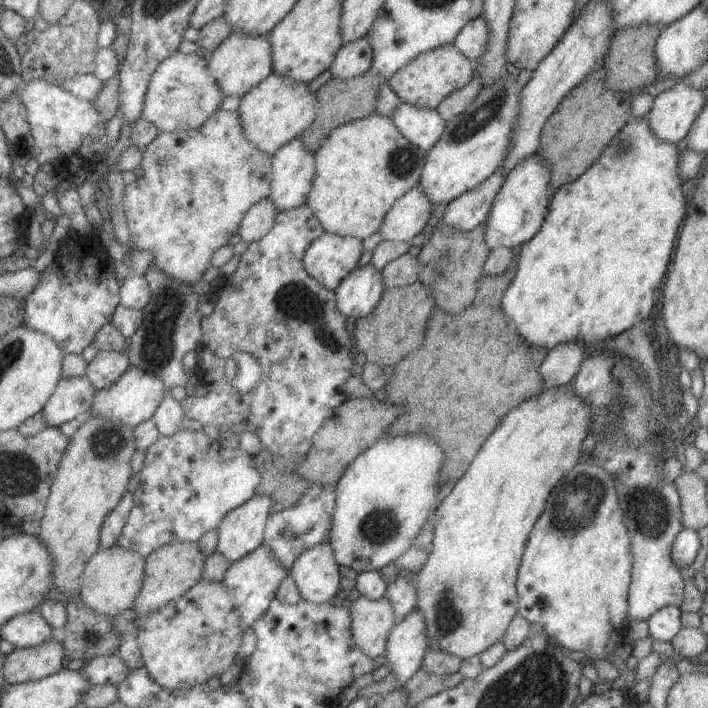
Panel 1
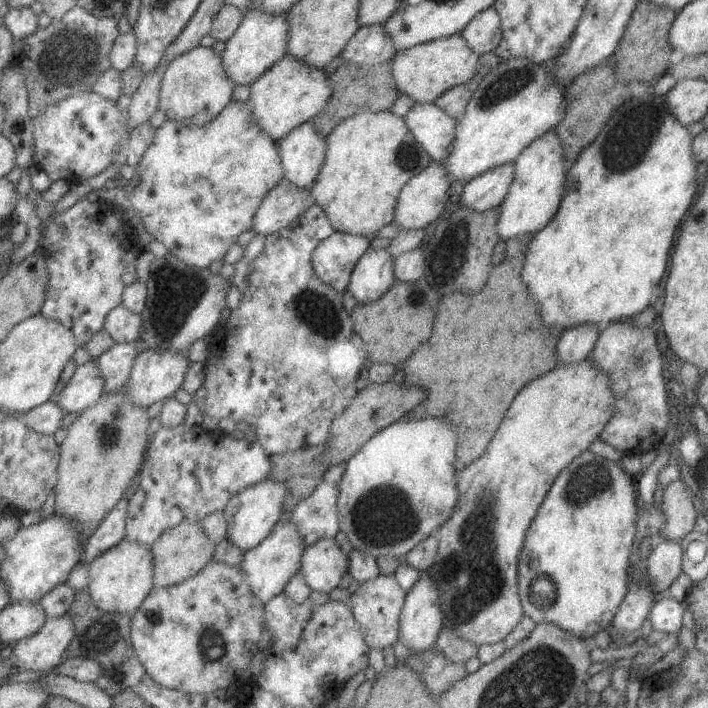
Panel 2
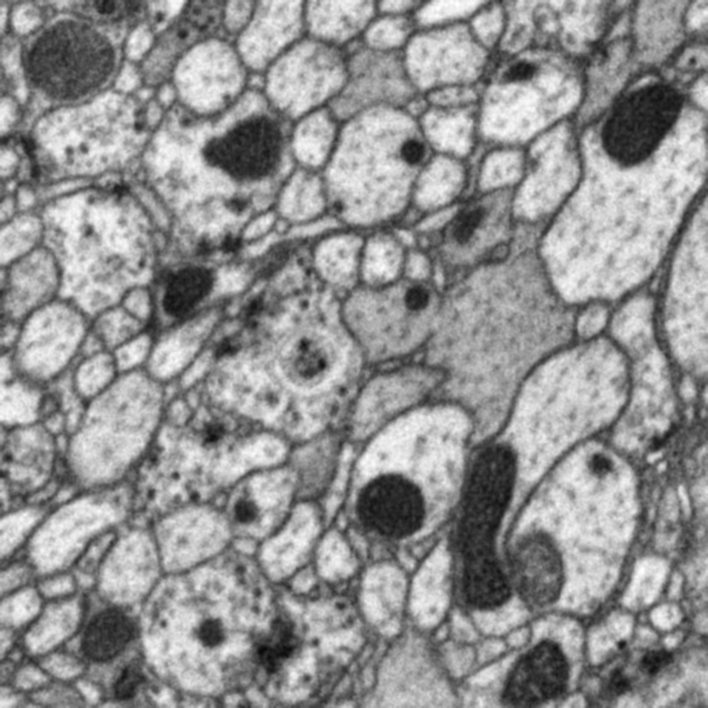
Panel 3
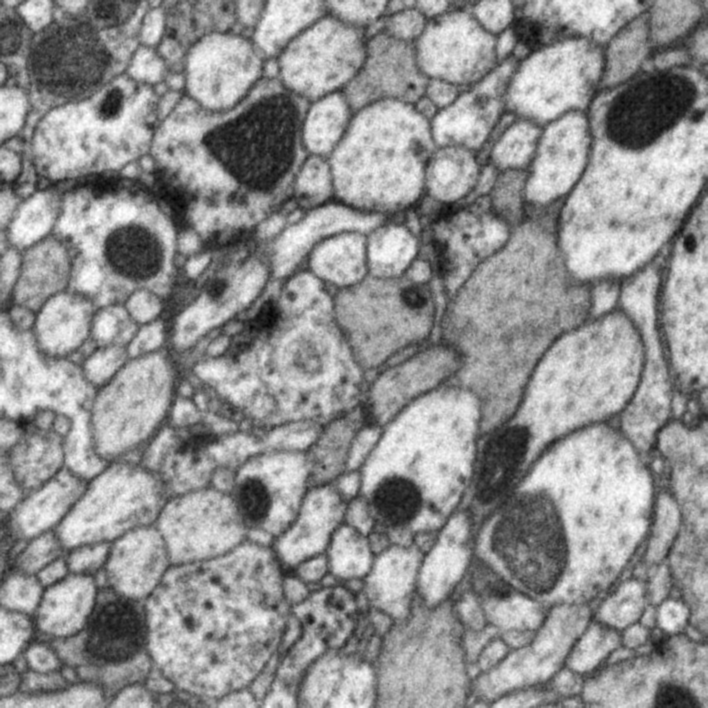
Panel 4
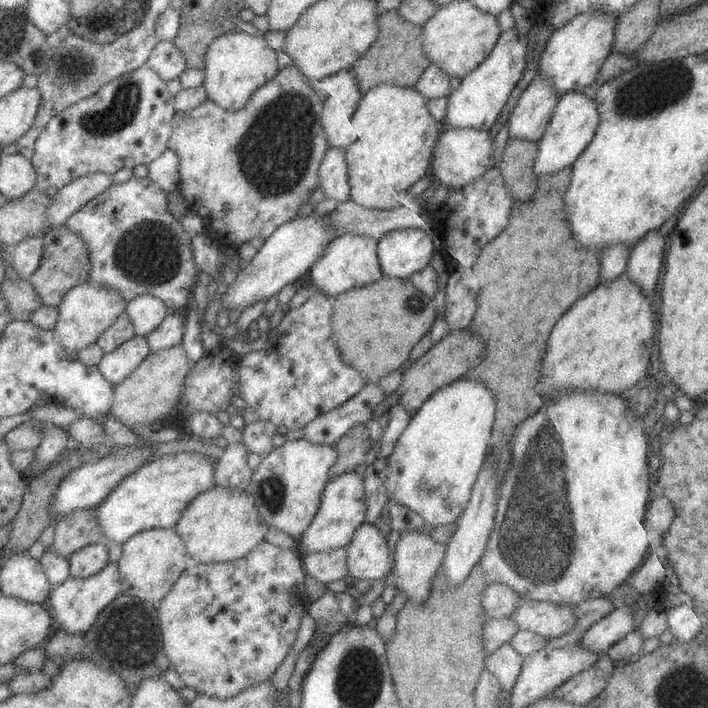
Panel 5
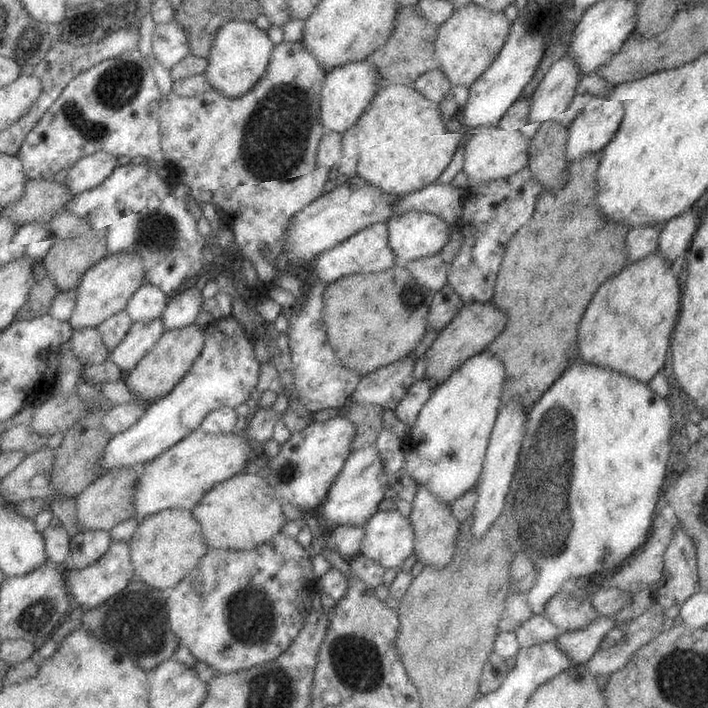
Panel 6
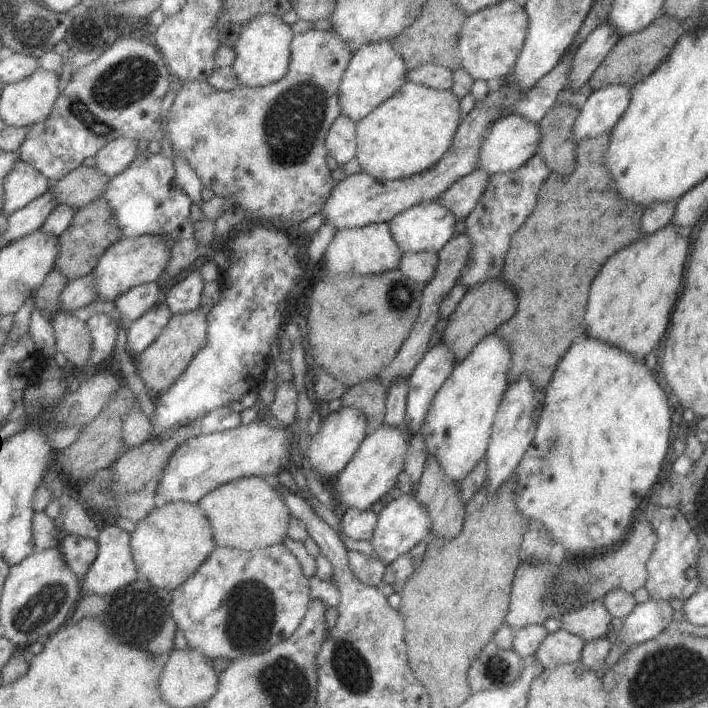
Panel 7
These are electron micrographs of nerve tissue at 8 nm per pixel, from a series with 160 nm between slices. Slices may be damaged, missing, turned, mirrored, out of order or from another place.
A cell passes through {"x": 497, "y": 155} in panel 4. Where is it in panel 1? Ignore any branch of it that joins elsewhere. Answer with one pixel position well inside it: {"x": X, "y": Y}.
{"x": 470, "y": 209}

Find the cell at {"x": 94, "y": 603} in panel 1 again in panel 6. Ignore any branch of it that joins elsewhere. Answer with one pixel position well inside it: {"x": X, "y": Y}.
{"x": 167, "y": 546}

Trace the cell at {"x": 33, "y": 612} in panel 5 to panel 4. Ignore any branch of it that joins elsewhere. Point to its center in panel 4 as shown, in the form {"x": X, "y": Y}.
{"x": 0, "y": 636}

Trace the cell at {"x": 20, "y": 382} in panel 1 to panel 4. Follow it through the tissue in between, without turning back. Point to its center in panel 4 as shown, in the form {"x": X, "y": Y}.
{"x": 66, "y": 322}

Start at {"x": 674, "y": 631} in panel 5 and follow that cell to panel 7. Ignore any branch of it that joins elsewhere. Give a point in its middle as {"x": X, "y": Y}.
{"x": 707, "y": 606}

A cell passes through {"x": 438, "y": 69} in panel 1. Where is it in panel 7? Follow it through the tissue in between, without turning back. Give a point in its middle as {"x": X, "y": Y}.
{"x": 490, "y": 41}

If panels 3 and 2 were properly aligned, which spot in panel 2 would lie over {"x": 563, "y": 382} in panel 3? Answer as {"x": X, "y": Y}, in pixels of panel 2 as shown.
{"x": 563, "y": 382}

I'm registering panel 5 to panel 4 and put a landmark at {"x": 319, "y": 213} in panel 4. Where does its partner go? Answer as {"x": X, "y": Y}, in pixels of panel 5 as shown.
{"x": 325, "y": 220}

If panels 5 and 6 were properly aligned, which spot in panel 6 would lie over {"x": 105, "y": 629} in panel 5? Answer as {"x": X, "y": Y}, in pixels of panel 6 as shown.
{"x": 107, "y": 620}

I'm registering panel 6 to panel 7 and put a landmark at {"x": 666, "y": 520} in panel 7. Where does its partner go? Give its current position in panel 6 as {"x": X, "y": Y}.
{"x": 674, "y": 518}

